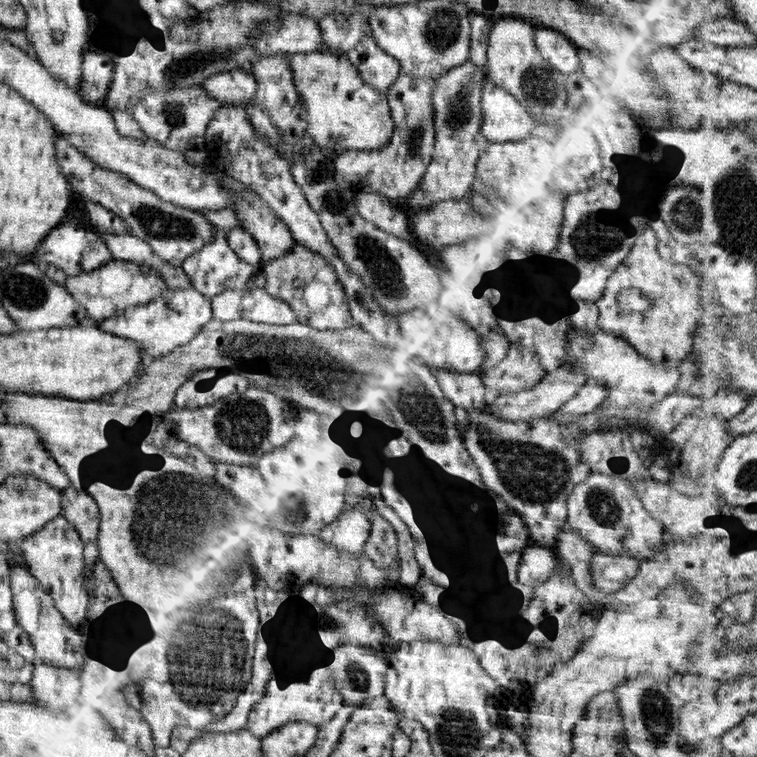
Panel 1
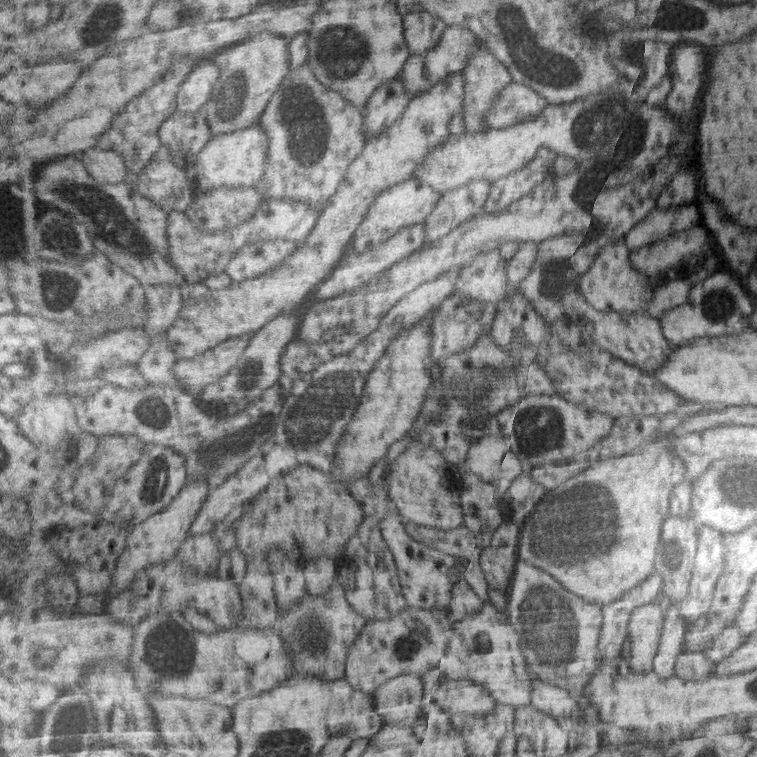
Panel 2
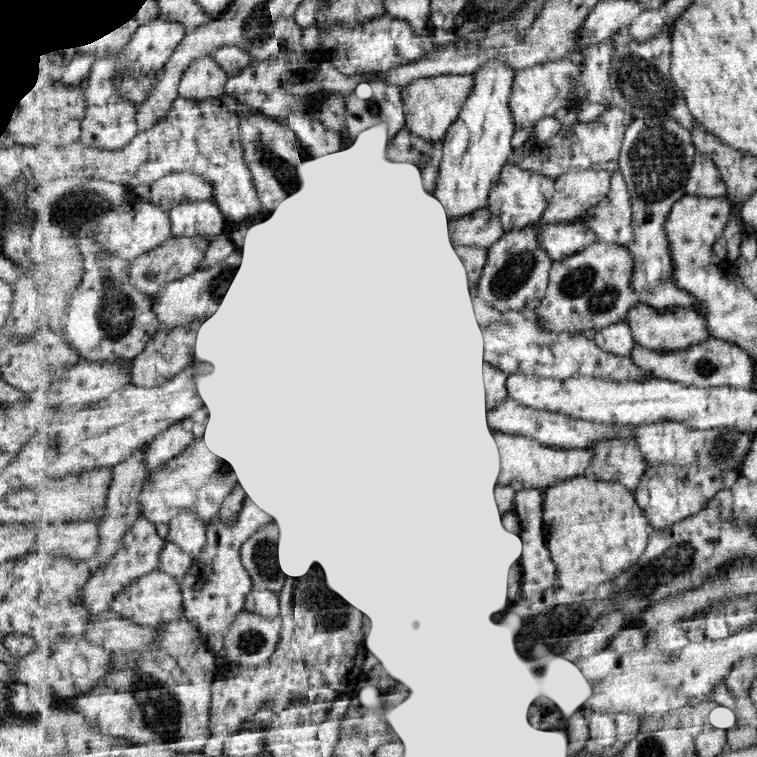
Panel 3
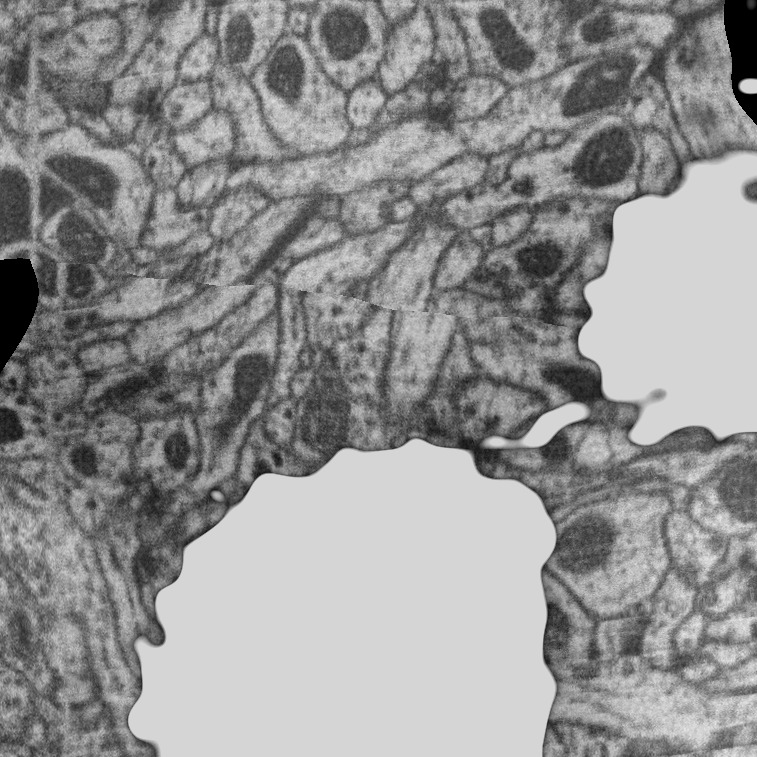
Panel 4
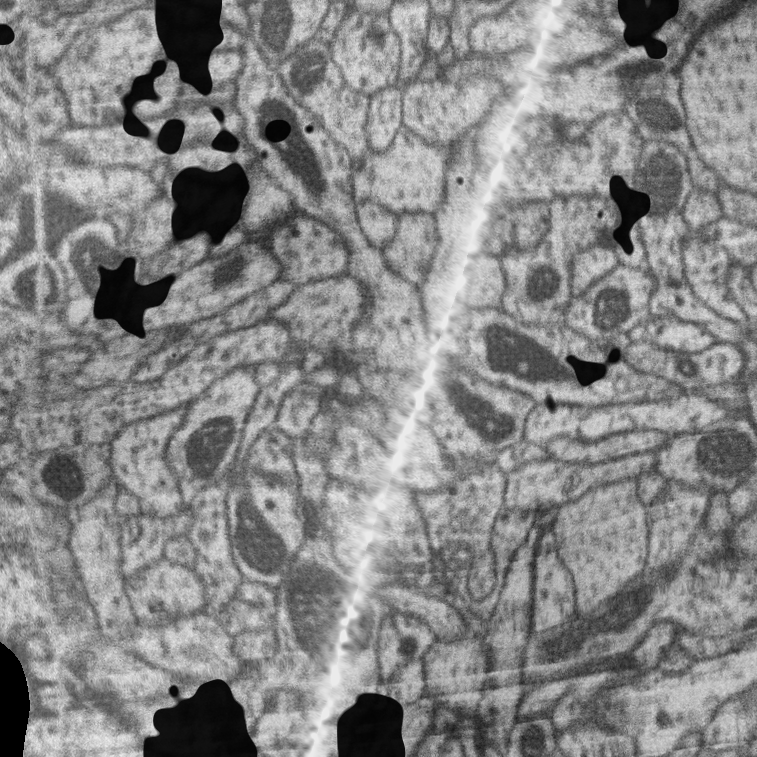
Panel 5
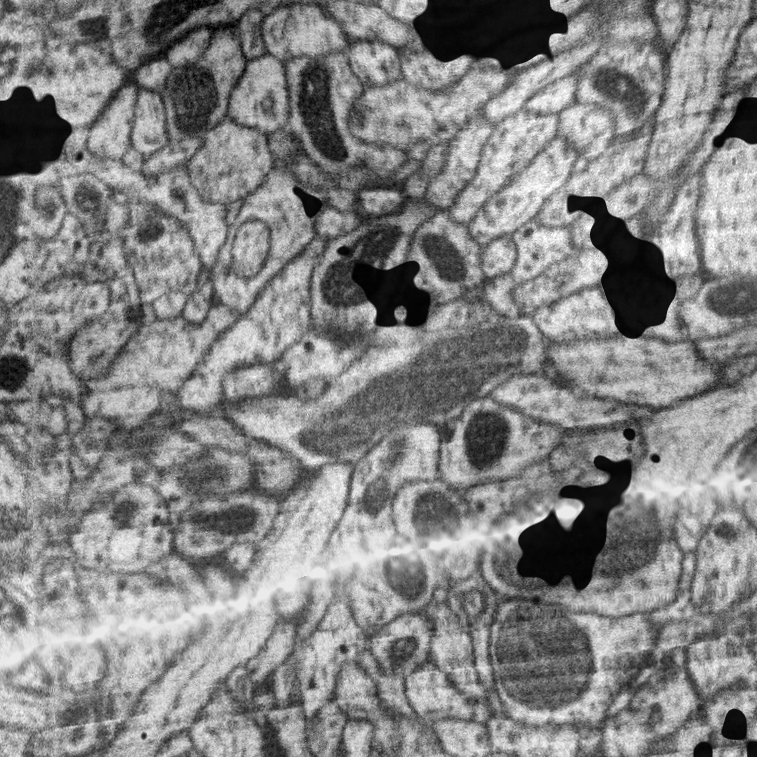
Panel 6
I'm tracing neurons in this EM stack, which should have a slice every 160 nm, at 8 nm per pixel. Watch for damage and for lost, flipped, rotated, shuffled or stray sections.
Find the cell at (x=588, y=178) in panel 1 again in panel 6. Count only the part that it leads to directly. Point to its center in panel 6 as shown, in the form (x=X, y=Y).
(x=149, y=134)

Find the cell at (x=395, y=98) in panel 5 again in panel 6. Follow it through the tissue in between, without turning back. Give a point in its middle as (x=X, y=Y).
(x=376, y=63)

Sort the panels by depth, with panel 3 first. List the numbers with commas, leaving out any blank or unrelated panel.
3, 5, 4, 2, 1, 6

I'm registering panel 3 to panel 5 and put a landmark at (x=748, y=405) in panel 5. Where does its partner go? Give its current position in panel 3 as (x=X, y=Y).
(x=749, y=399)

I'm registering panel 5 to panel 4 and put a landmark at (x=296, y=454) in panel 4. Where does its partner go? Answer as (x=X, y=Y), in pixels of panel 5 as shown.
(x=278, y=465)

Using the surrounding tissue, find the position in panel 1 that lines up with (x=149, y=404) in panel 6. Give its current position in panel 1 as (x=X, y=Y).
(x=592, y=406)

